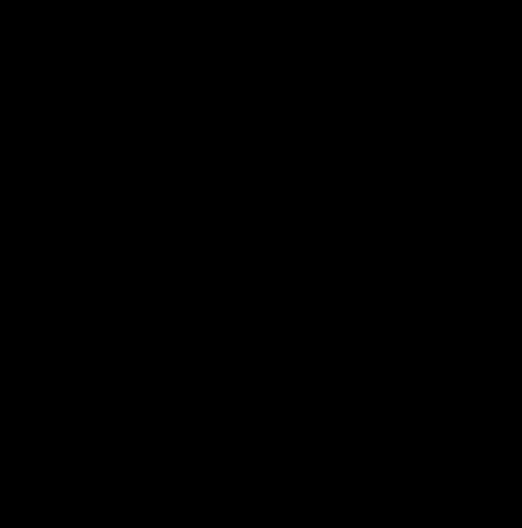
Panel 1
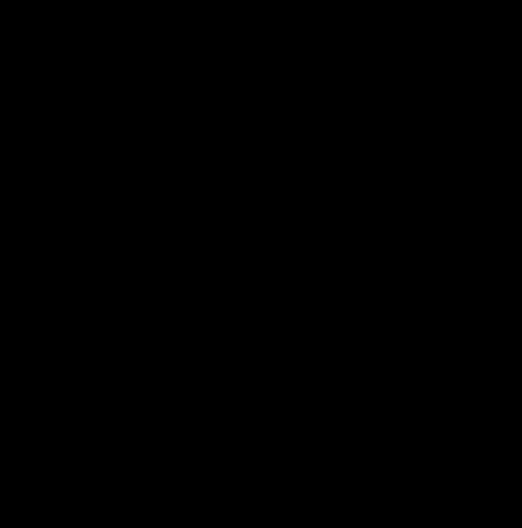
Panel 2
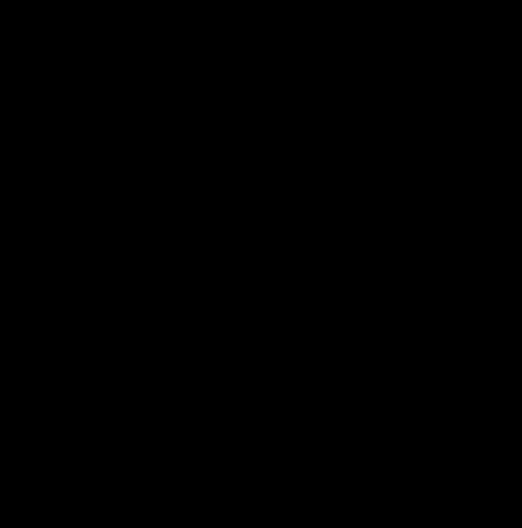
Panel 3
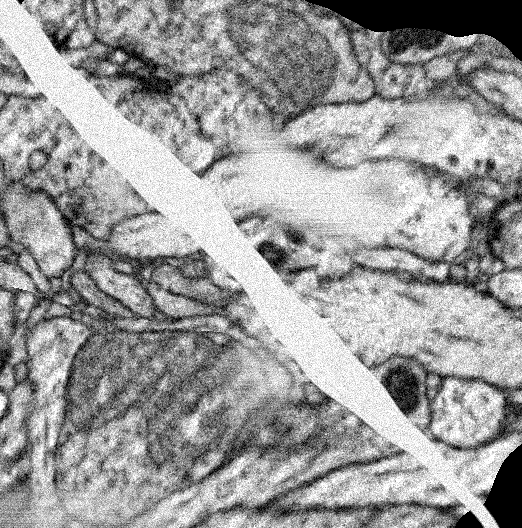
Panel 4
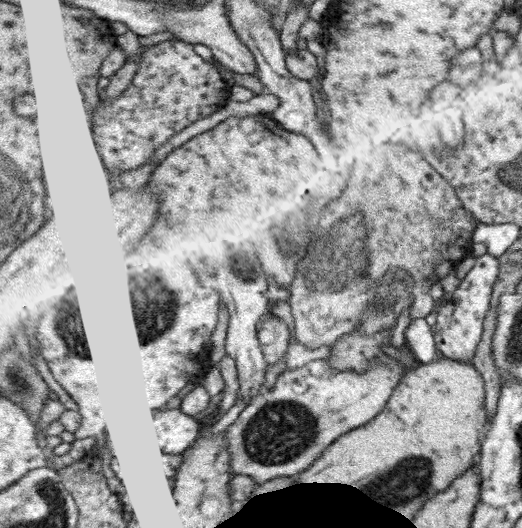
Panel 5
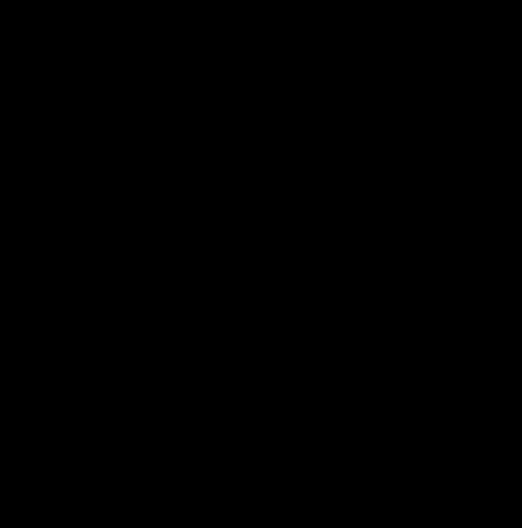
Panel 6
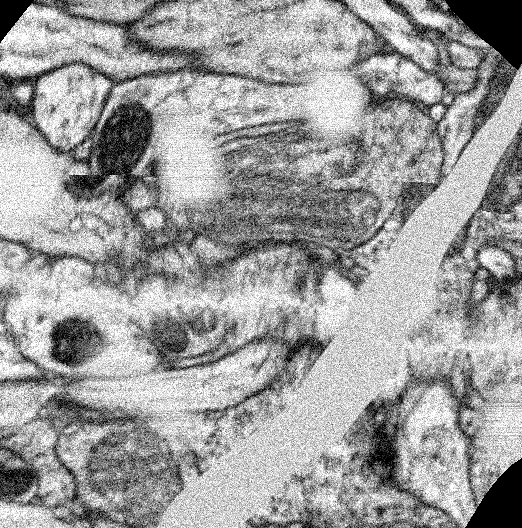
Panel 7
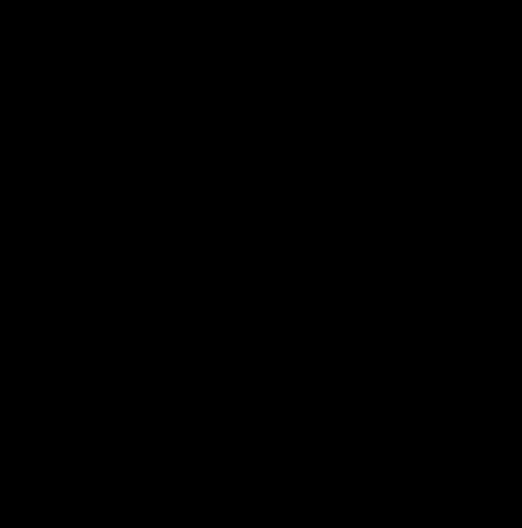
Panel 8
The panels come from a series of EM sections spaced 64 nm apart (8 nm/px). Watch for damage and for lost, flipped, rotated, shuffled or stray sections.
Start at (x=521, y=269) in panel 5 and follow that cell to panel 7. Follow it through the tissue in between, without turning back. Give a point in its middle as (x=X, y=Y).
(x=456, y=78)

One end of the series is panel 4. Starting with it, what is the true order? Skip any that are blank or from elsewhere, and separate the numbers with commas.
4, 7, 5

